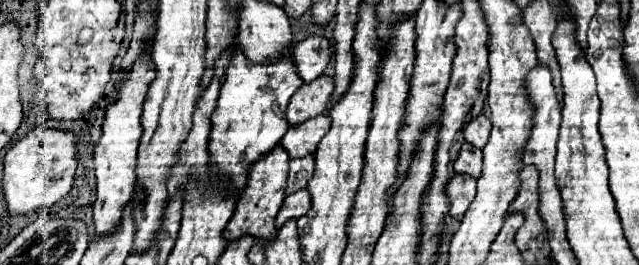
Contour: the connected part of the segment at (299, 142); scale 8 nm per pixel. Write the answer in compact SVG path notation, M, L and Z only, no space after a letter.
M320 115L320 117L308 119L304 125L290 127L280 141L280 145L284 145L284 151L288 153L288 157L298 159L298 157L316 153L316 145L328 133L328 121L330 121L330 117Z

